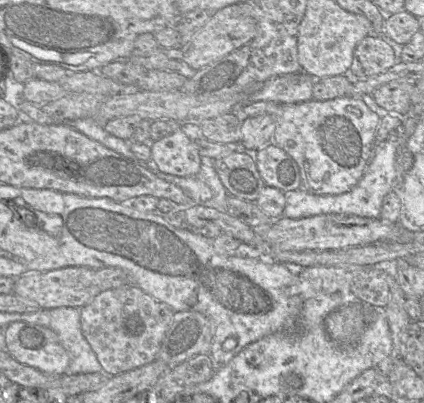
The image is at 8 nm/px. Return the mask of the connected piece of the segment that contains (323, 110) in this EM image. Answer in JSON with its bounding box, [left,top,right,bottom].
[235,95,381,195]

